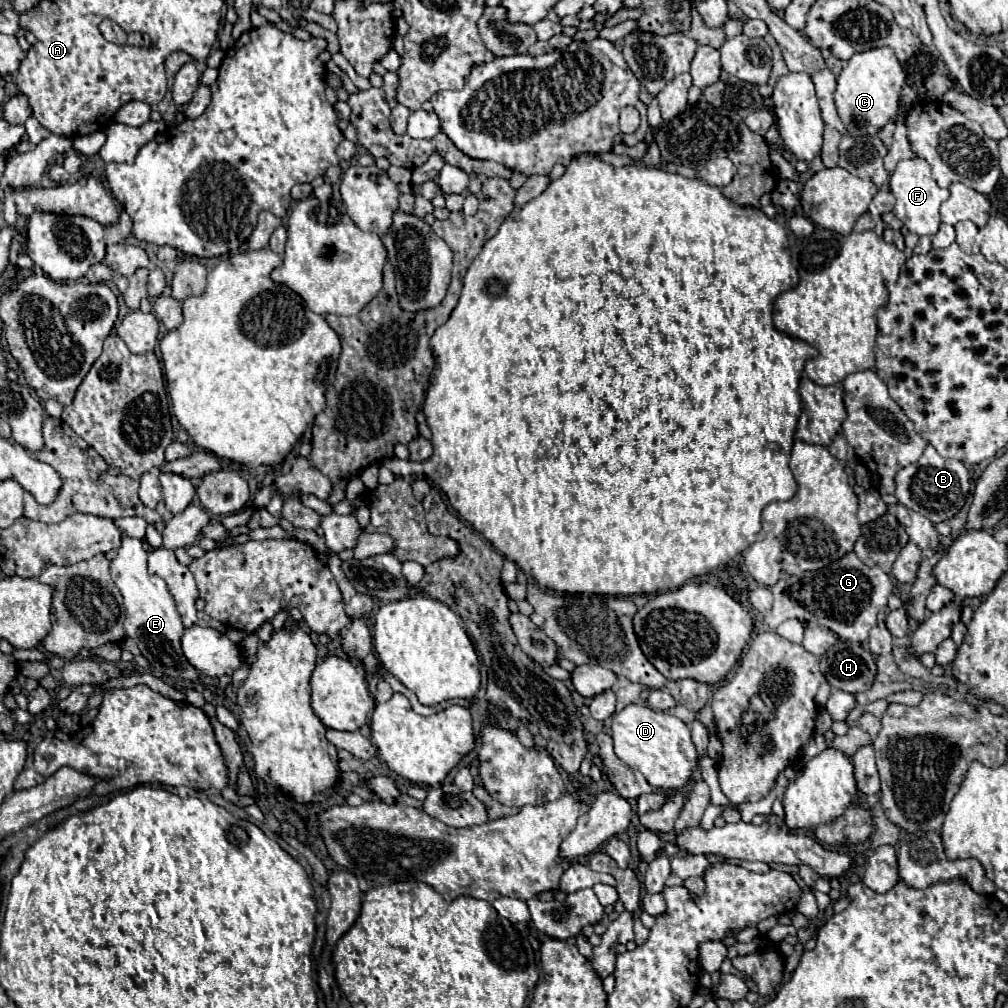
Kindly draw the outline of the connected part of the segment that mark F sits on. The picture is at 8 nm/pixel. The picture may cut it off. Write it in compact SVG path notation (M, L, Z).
M912 157L908 161L900 161L896 171L890 177L890 191L896 197L894 215L908 227L914 235L934 235L940 227L940 205L948 199L948 189L940 189L932 177L930 165L920 159Z

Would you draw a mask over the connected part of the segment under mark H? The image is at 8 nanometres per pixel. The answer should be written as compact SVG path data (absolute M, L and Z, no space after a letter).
M838 641L822 655L820 669L832 689L856 695L872 687L876 677L876 659L860 643Z

